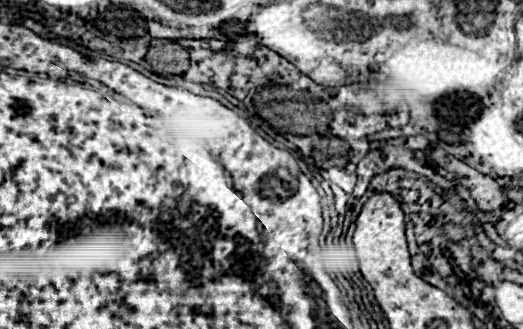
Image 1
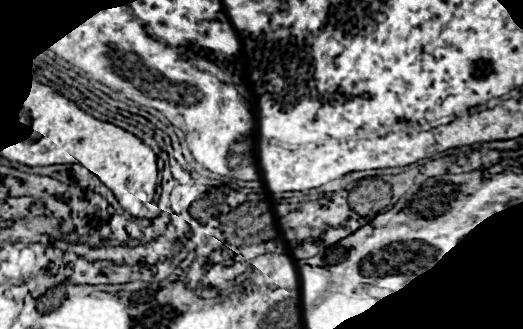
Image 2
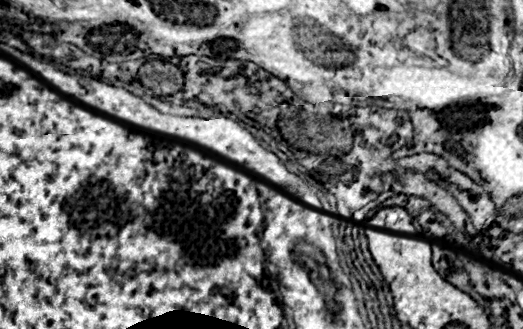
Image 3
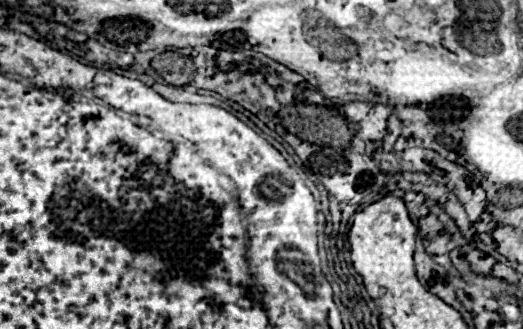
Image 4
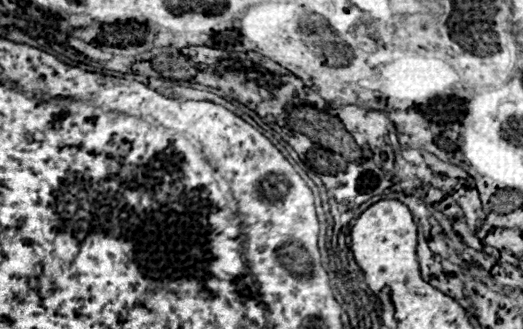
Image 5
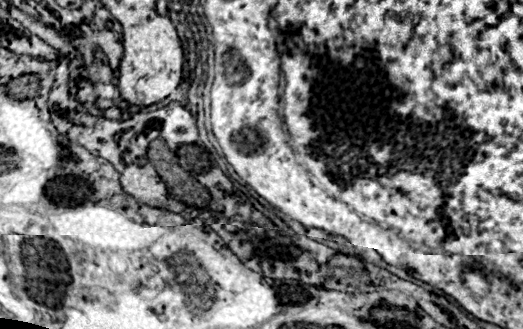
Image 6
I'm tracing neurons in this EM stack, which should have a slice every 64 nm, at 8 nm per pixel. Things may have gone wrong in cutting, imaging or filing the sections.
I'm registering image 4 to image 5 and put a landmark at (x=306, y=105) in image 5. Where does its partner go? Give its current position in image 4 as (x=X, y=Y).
(x=307, y=105)

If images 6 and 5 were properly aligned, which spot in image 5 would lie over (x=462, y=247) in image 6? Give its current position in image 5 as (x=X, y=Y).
(x=39, y=115)

